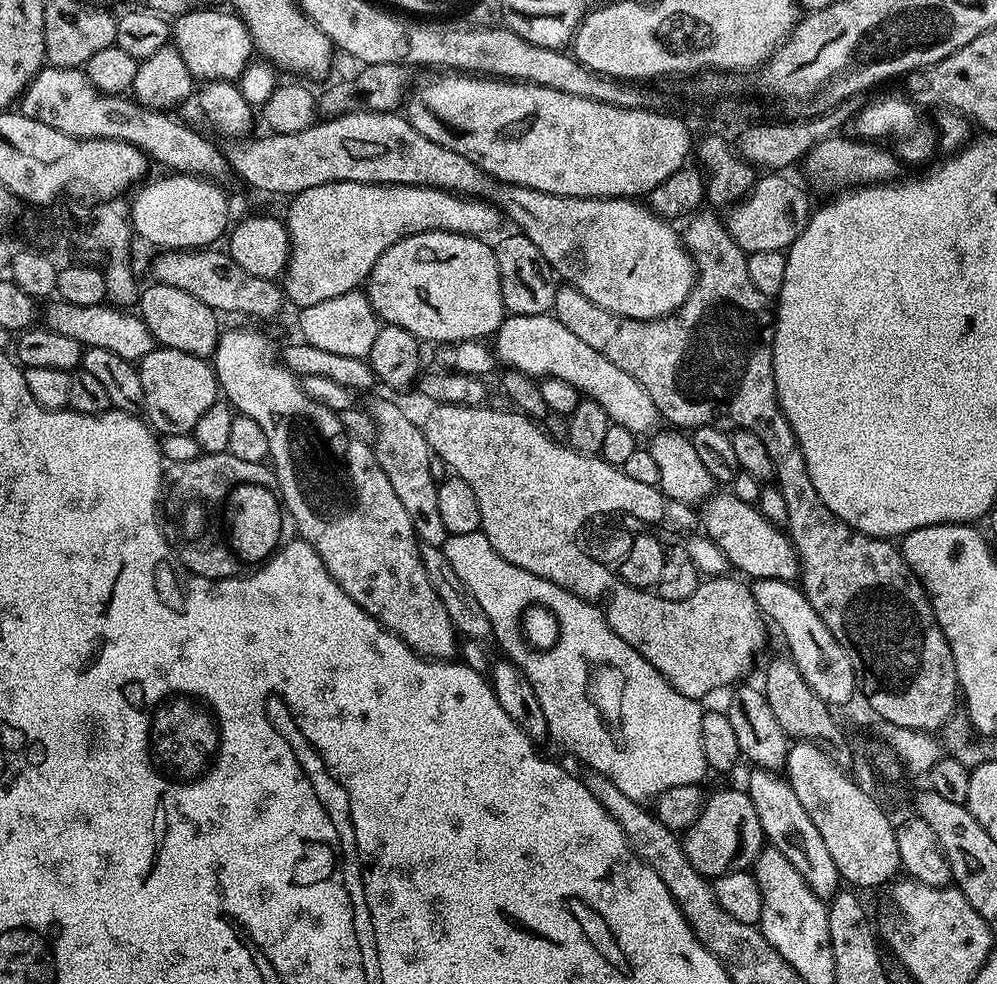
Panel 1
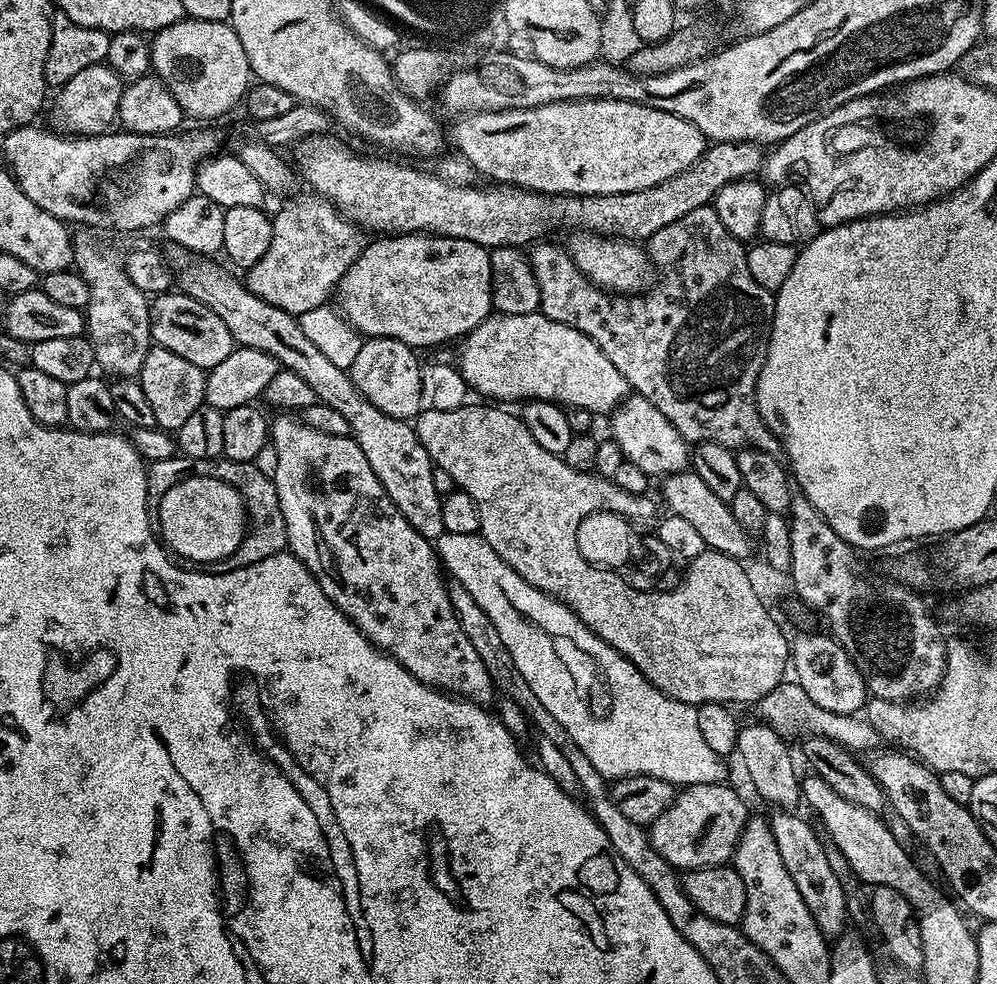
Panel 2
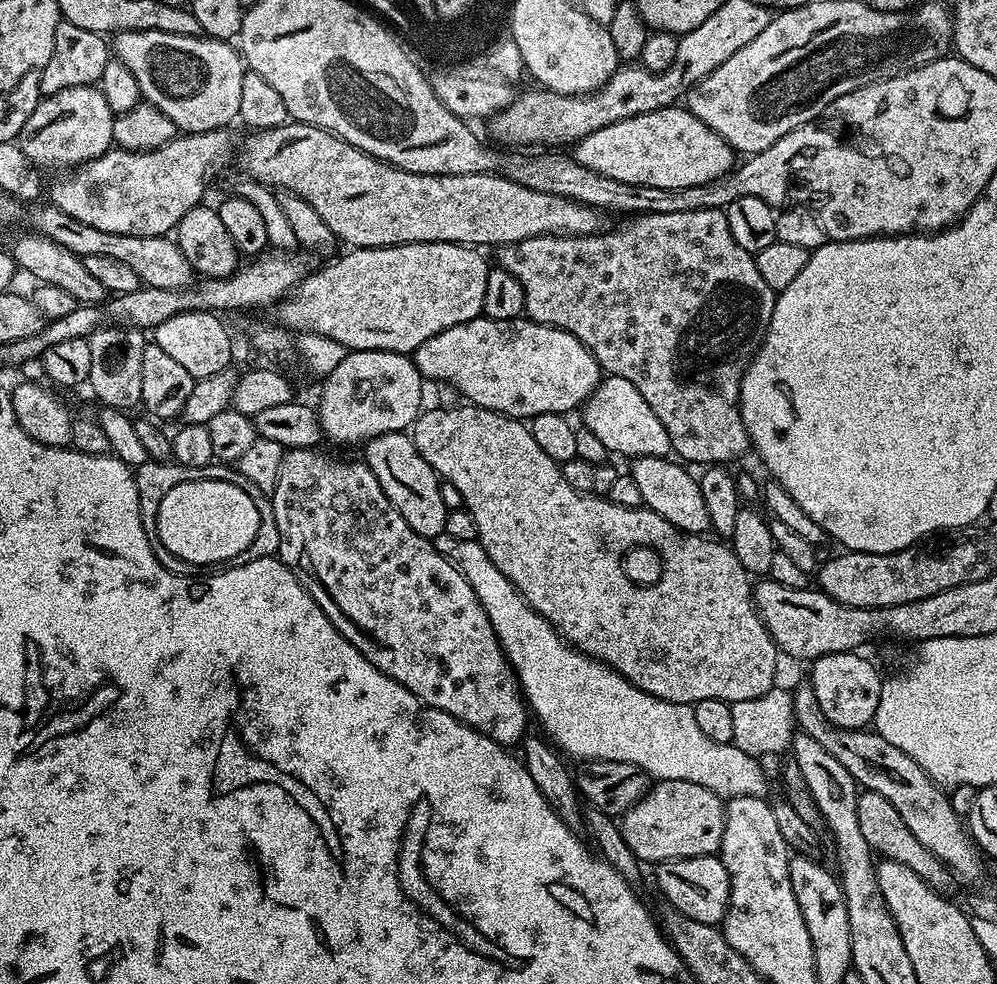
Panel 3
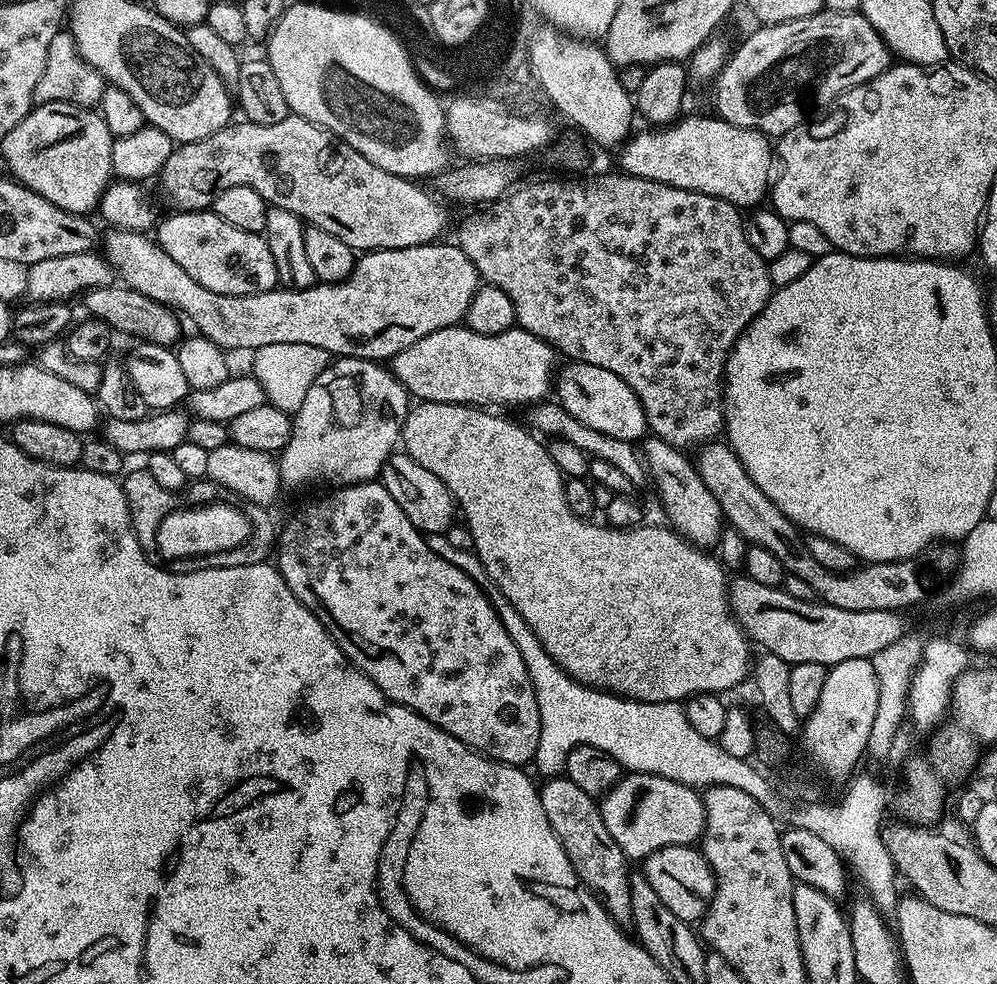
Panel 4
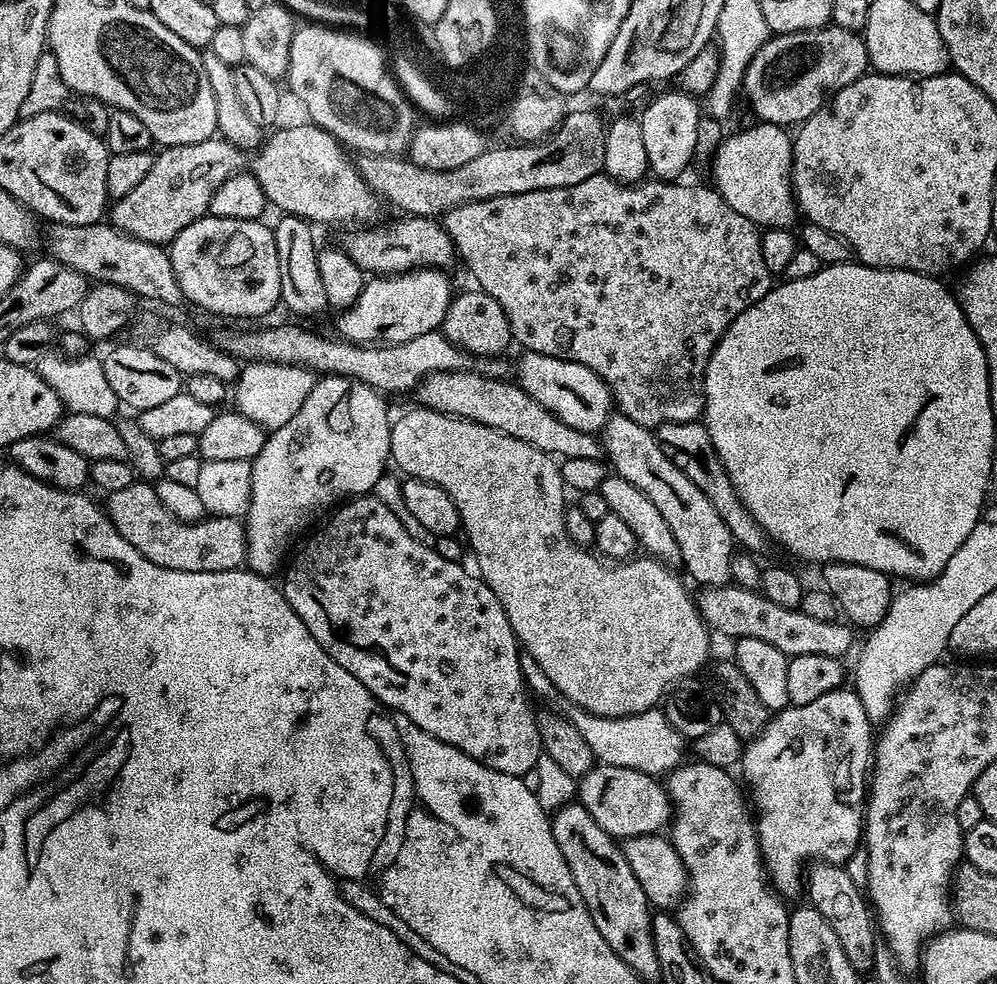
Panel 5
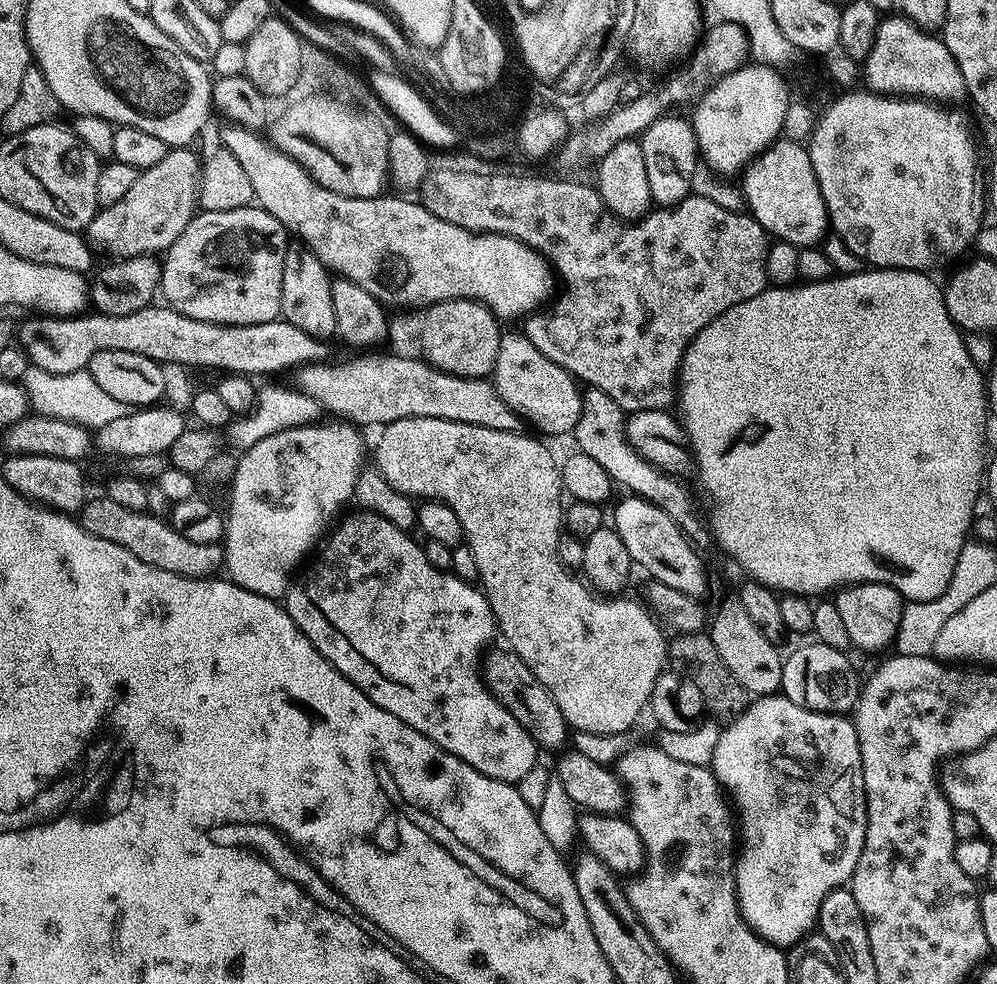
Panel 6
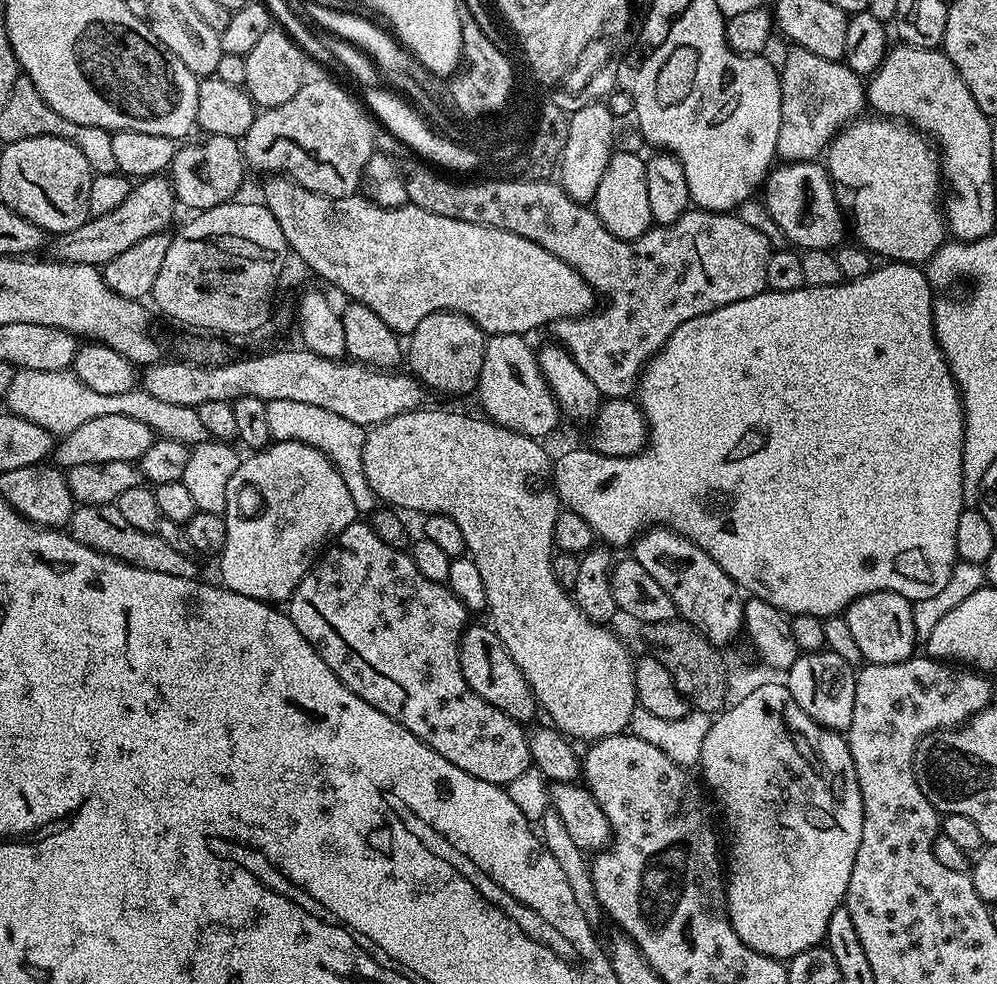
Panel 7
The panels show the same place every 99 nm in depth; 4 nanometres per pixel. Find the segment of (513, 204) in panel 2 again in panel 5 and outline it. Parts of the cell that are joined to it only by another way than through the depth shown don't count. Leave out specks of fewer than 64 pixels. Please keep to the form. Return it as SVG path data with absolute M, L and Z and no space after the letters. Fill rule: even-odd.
M311 122L292 124L289 128L277 127L272 137L265 139L260 147L255 149L250 165L252 177L262 186L269 205L274 209L281 208L281 213L289 216L301 216L302 219L319 224L352 224L348 226L368 226L377 219L382 201L376 191L362 178L359 167L347 156L345 145L335 136L322 130ZM223 138L194 142L190 146L165 147L160 153L157 151L146 178L142 178L130 194L111 205L112 227L142 242L171 245L172 239L186 230L186 226L209 215L208 207L214 198L214 190L245 167L244 156L245 149Z

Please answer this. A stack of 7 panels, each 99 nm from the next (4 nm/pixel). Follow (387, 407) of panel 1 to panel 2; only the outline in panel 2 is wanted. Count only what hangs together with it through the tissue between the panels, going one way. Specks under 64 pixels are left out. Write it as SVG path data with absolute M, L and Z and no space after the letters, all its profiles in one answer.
M172 244L169 249L166 256L174 273L175 287L214 310L239 347L270 354L270 358L278 361L281 369L303 378L310 390L314 390L319 403L338 410L338 414L350 422L351 437L362 454L366 454L366 462L370 462L370 470L378 474L378 482L382 482L390 502L398 506L402 518L406 518L406 522L410 522L410 526L422 534L422 538L435 542L444 533L440 505L442 492L436 489L437 473L415 427L407 420L382 414L378 406L374 406L356 389L351 375L345 369L334 366L334 362L330 362L330 358L326 358L326 354L322 354L322 350L318 350L318 346L306 338L297 317L258 298L241 281L239 284L234 277L228 276L229 269L223 263L220 265L216 258L199 258L197 253L189 252L181 244Z

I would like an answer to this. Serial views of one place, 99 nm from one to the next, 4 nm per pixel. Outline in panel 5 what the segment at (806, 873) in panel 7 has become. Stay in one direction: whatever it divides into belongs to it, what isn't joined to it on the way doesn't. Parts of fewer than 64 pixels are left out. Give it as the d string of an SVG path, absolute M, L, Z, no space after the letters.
M841 686L822 694L822 698L814 698L814 702L806 702L795 706L788 706L783 711L777 711L769 719L768 725L757 734L756 739L747 741L742 752L742 765L747 791L750 793L751 803L754 805L754 819L756 822L756 837L760 840L760 854L764 857L764 867L773 888L781 897L801 895L802 877L806 872L807 862L827 862L843 865L857 855L862 844L864 834L864 814L866 811L866 773L870 768L870 761L874 755L874 724L868 720L865 707L859 701L859 694L851 687Z

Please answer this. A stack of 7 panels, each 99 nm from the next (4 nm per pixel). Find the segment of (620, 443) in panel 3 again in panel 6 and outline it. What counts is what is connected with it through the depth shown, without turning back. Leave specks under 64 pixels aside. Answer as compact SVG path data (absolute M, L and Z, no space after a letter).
M520 330L505 331L501 335L490 379L502 402L506 402L506 406L510 406L510 410L514 410L521 421L528 423L529 420L537 428L537 433L546 432L550 436L560 436L563 432L571 433L584 409L582 392L581 389L576 389L578 384L574 377L565 368L550 362L550 358L546 358L546 354L542 354L542 350L538 350L538 346L534 346L534 342L530 342L530 338L526 338Z

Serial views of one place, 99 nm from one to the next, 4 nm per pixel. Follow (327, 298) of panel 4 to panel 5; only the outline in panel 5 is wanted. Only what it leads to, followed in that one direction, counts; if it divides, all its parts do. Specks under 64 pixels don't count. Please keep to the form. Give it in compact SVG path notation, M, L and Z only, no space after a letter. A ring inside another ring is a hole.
M108 222L86 226L52 224L49 229L47 255L70 266L70 270L78 270L89 281L122 286L137 298L144 299L145 296L148 300L161 300L164 304L176 304L185 299L178 286L178 278L174 278L172 259L161 245L128 236ZM418 268L391 276L373 275L362 294L336 320L335 335L355 344L397 344L410 342L418 334L430 334L443 325L454 295L449 273L438 268Z

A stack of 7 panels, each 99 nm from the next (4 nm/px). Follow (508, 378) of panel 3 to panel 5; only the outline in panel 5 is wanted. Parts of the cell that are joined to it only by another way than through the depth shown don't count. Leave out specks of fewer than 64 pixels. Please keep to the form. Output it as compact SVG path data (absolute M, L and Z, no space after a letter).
M276 324L273 328L256 328L253 332L228 332L222 347L241 362L265 360L275 364L297 364L317 374L349 376L351 380L360 380L381 394L411 393L430 374L454 372L465 367L465 353L452 345L440 330L418 334L418 338L410 338L410 342L397 344L355 344L329 336L319 336L296 324Z

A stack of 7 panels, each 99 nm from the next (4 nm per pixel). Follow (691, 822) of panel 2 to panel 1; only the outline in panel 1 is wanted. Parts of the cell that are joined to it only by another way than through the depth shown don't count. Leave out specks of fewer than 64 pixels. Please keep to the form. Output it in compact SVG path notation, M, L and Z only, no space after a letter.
M724 788L713 796L711 793L705 799L704 809L700 811L694 826L690 826L687 832L683 833L682 843L686 858L690 860L694 870L705 878L715 878L727 872L751 869L760 851L766 847L766 837L762 830L762 822L758 822L758 810L754 810L754 802L750 802L747 791L740 789L739 792L736 788Z

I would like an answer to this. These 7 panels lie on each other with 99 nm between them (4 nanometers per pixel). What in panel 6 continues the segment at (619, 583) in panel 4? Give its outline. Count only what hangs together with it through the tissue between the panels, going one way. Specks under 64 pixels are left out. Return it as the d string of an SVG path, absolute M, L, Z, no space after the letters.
M402 418L383 425L381 432L384 433L376 440L376 461L374 461L376 471L380 472L382 478L386 478L386 482L390 482L390 486L394 486L394 490L398 490L403 496L415 498L420 502L440 500L446 506L450 506L454 514L458 514L458 522L462 522L466 546L478 562L479 583L482 585L482 591L488 597L488 605L492 607L492 613L496 615L499 635L501 637L504 635L505 642L503 643L515 652L518 658L522 658L522 662L530 666L534 678L538 678L538 682L546 686L554 702L558 702L558 710L562 710L562 716L568 723L569 729L577 733L589 732L592 736L618 736L627 733L627 728L649 707L654 682L660 677L660 673L665 671L667 664L664 663L669 663L670 660L670 640L669 637L664 637L664 632L660 629L661 621L643 599L631 600L628 594L597 598L575 571L565 570L560 565L558 542L562 535L562 503L560 504L562 485L558 460L552 457L551 450L542 441L535 440L535 438L540 438L535 435L524 436L523 431L490 430L486 426L474 426L446 418Z

